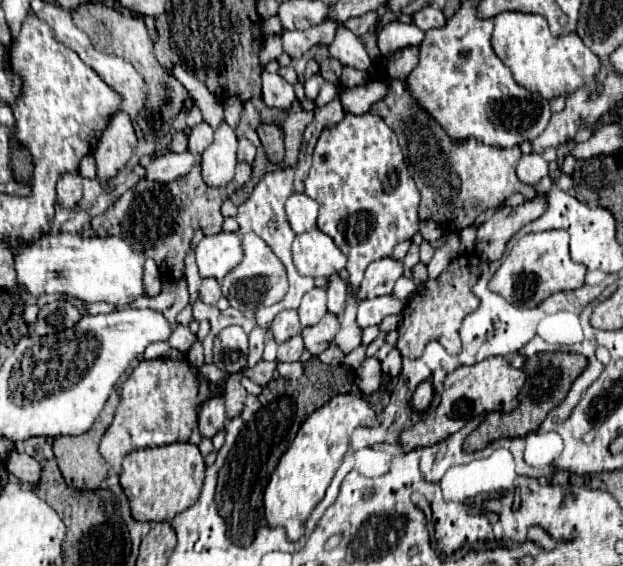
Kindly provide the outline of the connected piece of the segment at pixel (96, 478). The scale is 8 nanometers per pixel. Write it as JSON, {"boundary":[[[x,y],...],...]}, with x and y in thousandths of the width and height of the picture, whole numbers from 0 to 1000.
{"boundary":[[[196,673],[186,680],[186,691],[180,691],[173,712],[167,716],[161,737],[154,740],[154,747],[148,751],[148,758],[141,758],[135,769],[125,769],[125,772],[116,772],[116,769],[96,769],[87,776],[87,807],[93,814],[93,825],[106,846],[106,853],[119,864],[157,864],[164,857],[164,850],[170,846],[173,839],[173,818],[167,814],[167,807],[161,804],[157,797],[157,783],[164,776],[164,769],[170,765],[170,758],[177,754],[180,740],[183,740],[183,730],[186,730],[186,719],[193,712],[193,680]]]}

